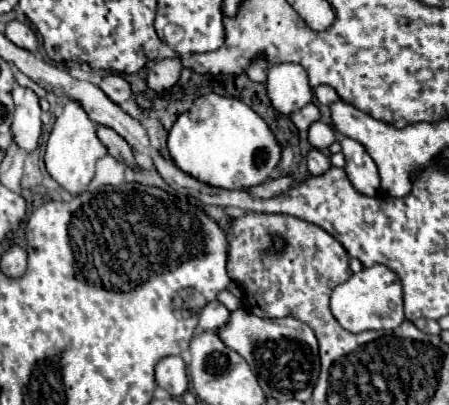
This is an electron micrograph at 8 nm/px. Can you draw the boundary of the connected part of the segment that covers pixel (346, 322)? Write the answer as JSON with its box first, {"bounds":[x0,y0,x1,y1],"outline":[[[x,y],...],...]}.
{"bounds":[331,264,405,332],"outline":[[[381,264],[363,268],[359,274],[353,274],[345,284],[339,284],[333,290],[331,312],[337,318],[337,322],[349,332],[397,328],[405,320],[401,282],[395,272],[391,272],[389,268],[385,268]]]}

